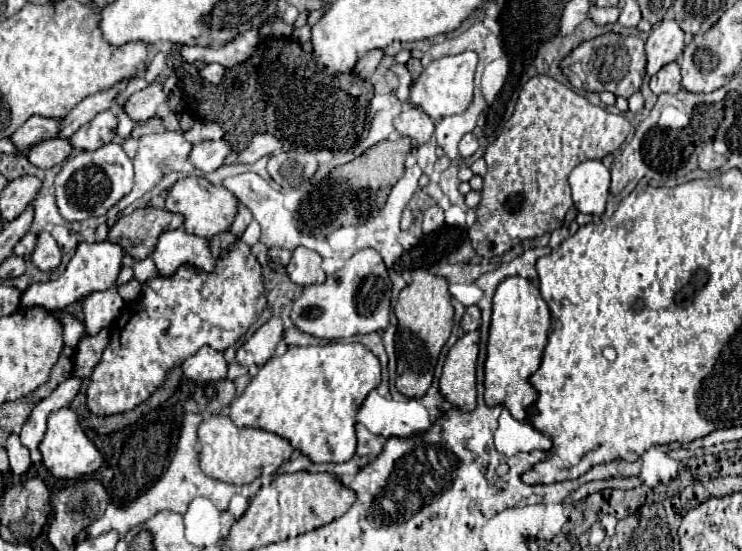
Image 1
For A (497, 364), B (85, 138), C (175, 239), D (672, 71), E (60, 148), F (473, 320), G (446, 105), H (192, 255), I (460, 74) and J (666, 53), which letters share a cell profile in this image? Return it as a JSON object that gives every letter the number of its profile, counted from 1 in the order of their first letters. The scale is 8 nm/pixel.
{"A":1,"B":2,"C":3,"D":4,"E":5,"F":6,"G":7,"H":3,"I":7,"J":8}

